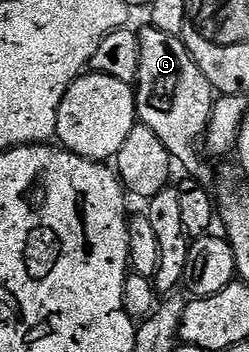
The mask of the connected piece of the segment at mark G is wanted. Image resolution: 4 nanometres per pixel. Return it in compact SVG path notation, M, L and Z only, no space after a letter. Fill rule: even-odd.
M146 25L143 31L137 32L137 37L139 41L139 73L136 80L138 119L144 125L148 125L148 129L152 129L152 133L156 133L160 141L164 141L171 160L176 161L177 166L179 163L186 170L185 174L189 178L199 179L201 183L207 185L213 184L215 182L213 169L198 156L198 150L200 152L203 150L202 138L205 136L214 108L216 92L213 85L208 81L208 77L204 77L200 65L196 65L196 61L190 56L186 42L179 36L160 33L160 29L156 29L153 25Z

